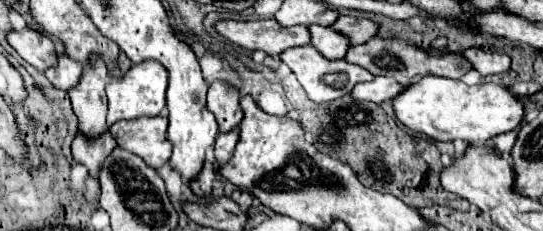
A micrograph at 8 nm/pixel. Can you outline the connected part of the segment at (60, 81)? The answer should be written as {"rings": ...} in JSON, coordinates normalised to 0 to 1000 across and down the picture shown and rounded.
{"rings":[[[109,234],[109,277],[83,312],[90,355],[101,381],[120,390],[120,398],[127,398],[131,381],[138,381],[145,364],[149,320],[153,320],[153,277],[138,277],[138,260],[123,260],[123,242],[116,242],[116,234]]]}

